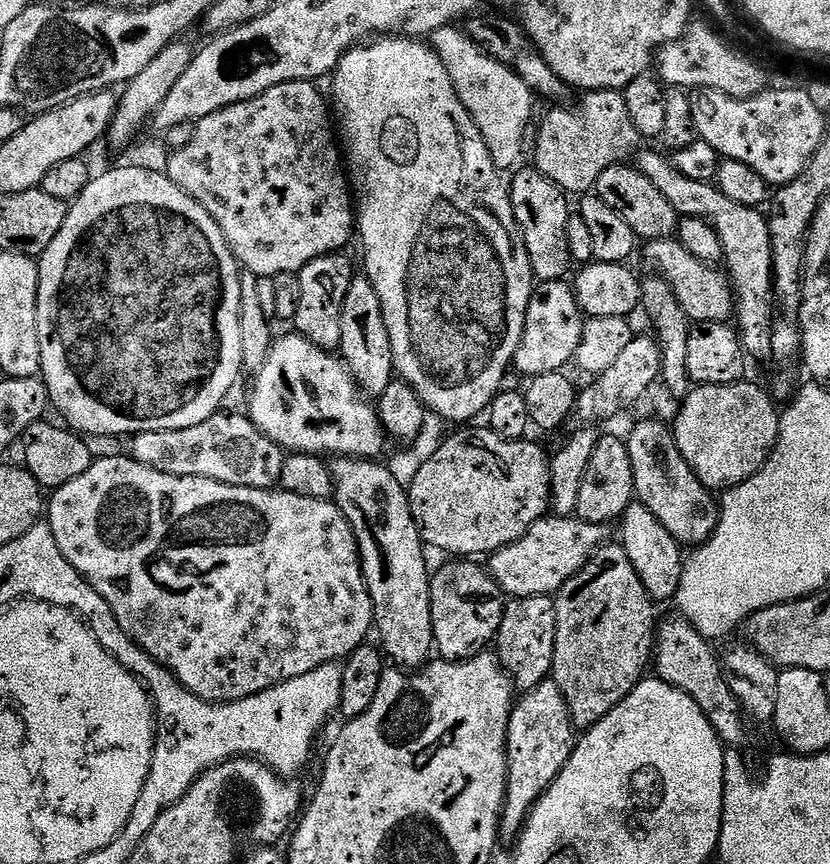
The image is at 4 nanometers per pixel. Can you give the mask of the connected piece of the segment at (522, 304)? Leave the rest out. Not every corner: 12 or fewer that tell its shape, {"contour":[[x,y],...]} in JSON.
{"contour":[[438,54],[331,80],[395,375],[475,421],[534,291]]}

